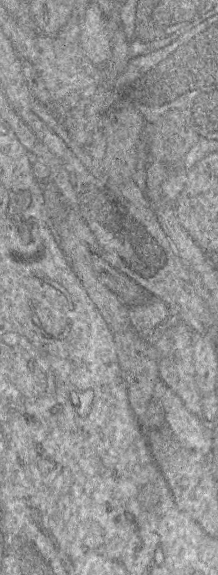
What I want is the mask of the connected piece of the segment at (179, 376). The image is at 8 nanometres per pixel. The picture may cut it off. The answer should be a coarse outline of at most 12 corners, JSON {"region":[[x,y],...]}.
{"region":[[177,314],[150,340],[159,379],[202,418],[194,332]]}

